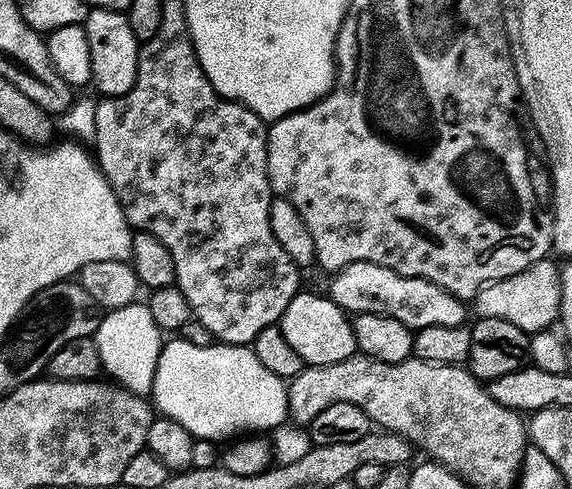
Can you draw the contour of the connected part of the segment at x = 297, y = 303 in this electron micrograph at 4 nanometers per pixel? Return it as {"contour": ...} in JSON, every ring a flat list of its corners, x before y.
{"contour":[[301,290,289,302,289,306,285,306,277,326,281,334,285,334,285,342,289,342,289,346,301,354,304,365,325,366,345,362,356,355,357,345,348,313,339,308,330,295,318,296,315,292]]}

